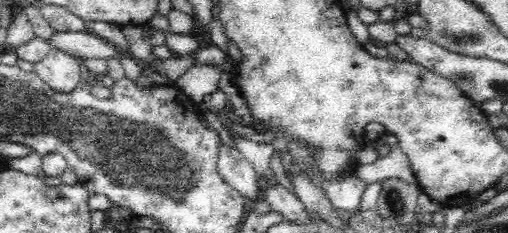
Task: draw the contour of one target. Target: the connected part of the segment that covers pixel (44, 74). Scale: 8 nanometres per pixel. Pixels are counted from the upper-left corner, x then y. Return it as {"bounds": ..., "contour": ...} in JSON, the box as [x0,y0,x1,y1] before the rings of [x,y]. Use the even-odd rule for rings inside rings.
{"bounds":[33,46,83,95],"contour":[[[52,46],[48,55],[33,65],[33,72],[52,90],[67,95],[80,81],[80,65],[83,60],[80,57],[70,57]]]}

